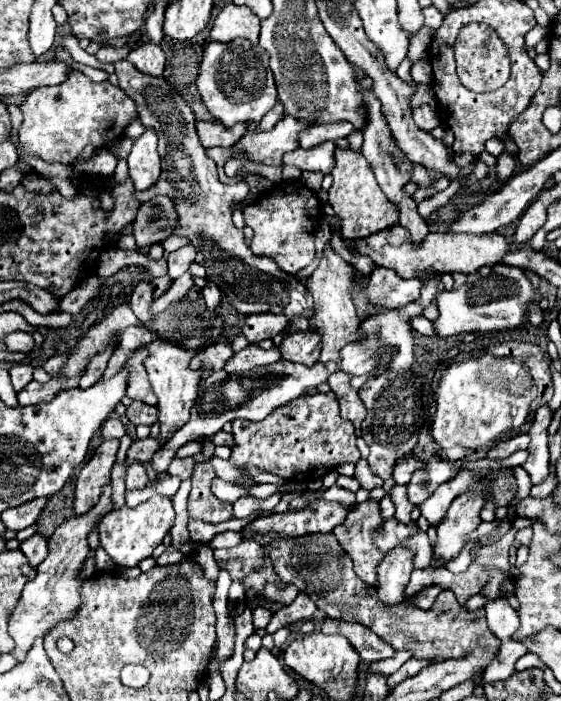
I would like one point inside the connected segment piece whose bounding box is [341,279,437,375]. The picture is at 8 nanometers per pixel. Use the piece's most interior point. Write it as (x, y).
(393, 351)

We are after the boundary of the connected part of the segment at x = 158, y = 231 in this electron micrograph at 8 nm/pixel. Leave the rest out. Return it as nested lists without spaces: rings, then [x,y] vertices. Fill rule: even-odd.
[[[153,197],[139,207],[133,221],[133,237],[137,247],[147,247],[159,243],[171,235],[177,225],[177,215],[169,197]]]

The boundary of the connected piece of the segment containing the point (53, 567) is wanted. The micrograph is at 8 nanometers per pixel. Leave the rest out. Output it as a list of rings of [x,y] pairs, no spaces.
[[[111,485],[103,487],[101,499],[99,503],[87,511],[81,517],[73,517],[67,519],[65,523],[61,523],[55,533],[49,537],[49,555],[45,557],[45,561],[37,567],[37,577],[33,581],[29,581],[23,591],[21,591],[21,599],[15,605],[15,609],[11,611],[11,619],[9,619],[9,635],[15,641],[15,649],[11,651],[11,655],[15,657],[17,663],[23,663],[33,641],[37,637],[45,637],[59,621],[67,621],[73,619],[75,613],[79,611],[79,589],[83,587],[83,569],[87,559],[93,557],[93,551],[87,543],[87,535],[97,529],[97,523],[113,509],[113,501],[111,501]]]

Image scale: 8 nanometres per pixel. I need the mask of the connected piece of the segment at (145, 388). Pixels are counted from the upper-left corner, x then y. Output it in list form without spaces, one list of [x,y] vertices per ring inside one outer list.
[[[143,346],[137,347],[131,357],[127,359],[125,367],[129,369],[129,381],[127,381],[127,395],[131,399],[137,399],[137,401],[143,401],[147,405],[155,405],[155,395],[153,395],[153,389],[151,389],[151,383],[149,383],[148,375],[143,366],[143,361],[148,357],[149,353]]]

